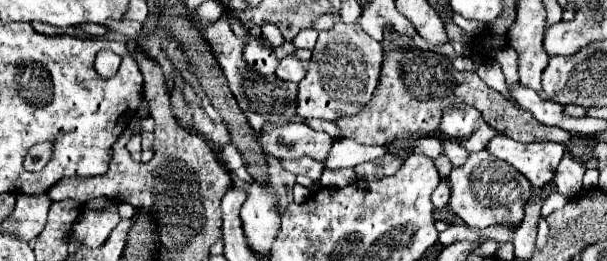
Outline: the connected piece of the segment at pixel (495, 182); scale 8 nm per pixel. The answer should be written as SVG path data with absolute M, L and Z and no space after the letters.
M486 151L470 153L468 161L462 167L452 169L448 181L452 183L450 209L464 219L472 229L486 229L494 223L518 225L524 217L524 205L532 197L532 183L514 167Z

